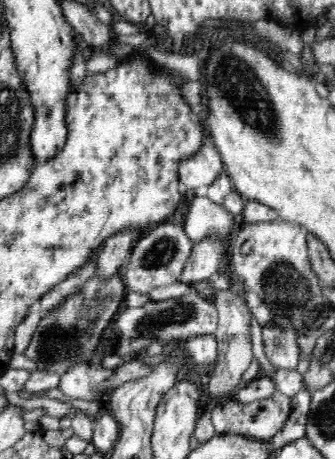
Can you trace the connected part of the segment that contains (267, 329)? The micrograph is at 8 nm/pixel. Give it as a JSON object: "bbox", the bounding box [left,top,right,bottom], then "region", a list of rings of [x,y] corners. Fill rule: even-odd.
{"bbox":[262,317,301,370],"region":[[[275,317],[272,323],[262,325],[262,339],[267,359],[278,369],[296,370],[301,350],[297,343],[298,333],[285,317]]]}

